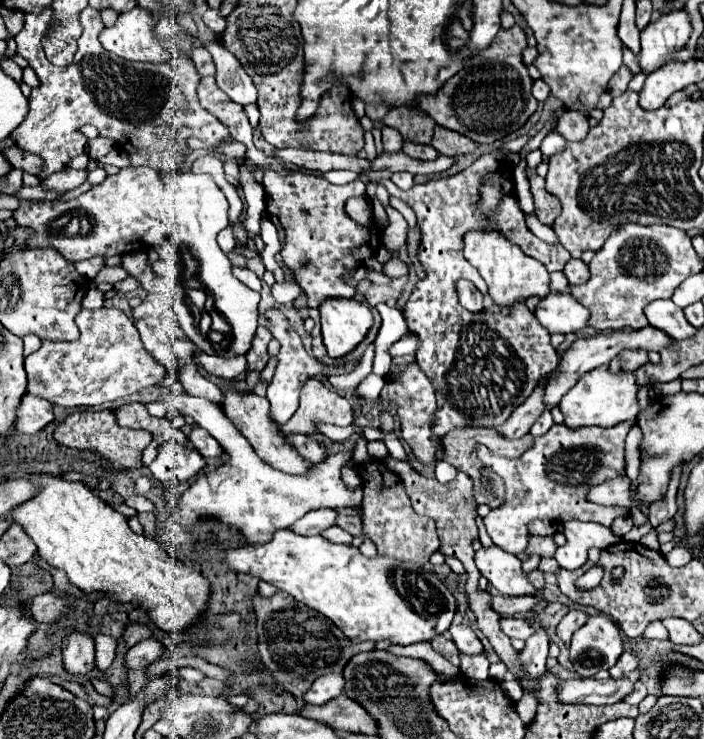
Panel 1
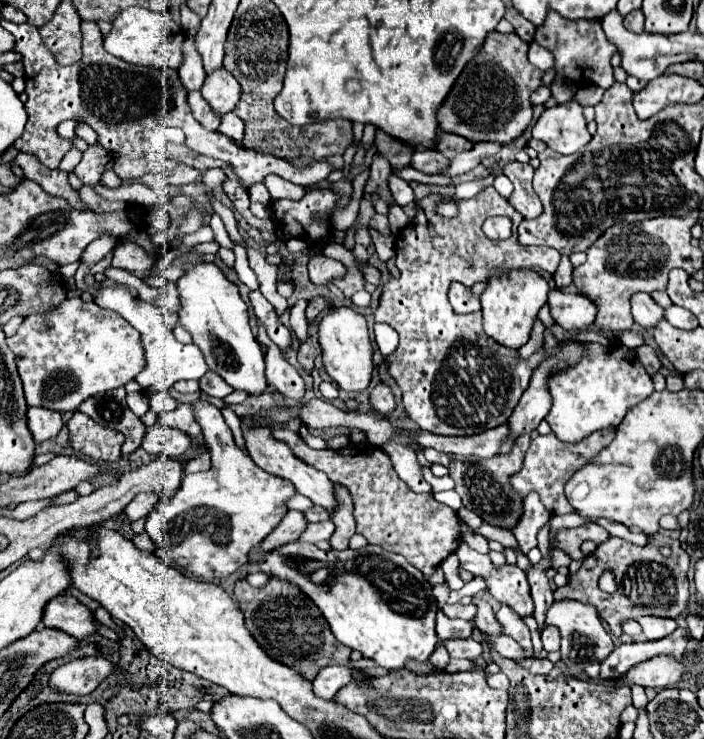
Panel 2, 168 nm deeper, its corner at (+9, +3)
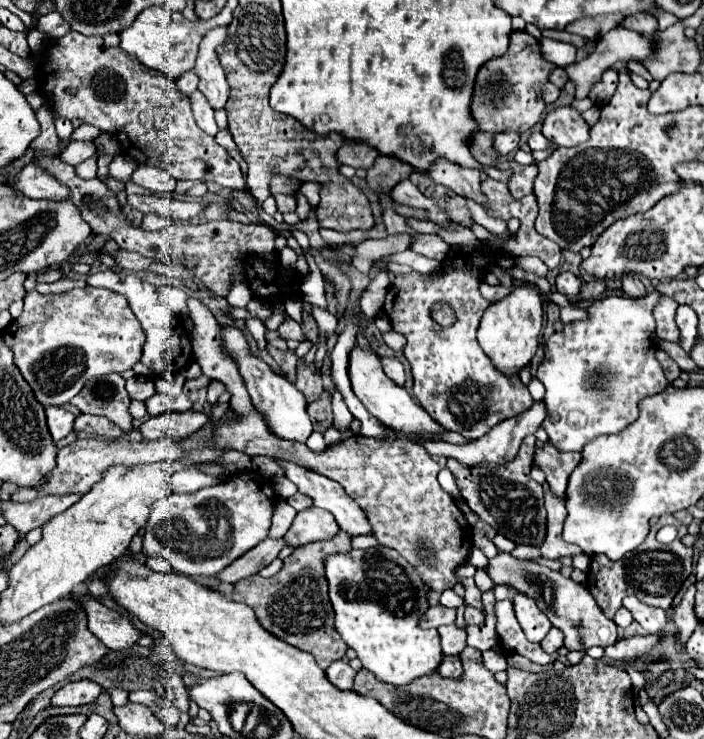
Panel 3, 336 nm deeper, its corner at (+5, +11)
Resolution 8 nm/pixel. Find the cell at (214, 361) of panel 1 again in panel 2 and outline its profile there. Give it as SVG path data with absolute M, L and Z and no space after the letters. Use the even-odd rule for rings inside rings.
M101 286L93 294L93 302L99 304L101 308L119 312L135 330L139 330L147 364L145 364L143 372L137 374L135 380L147 394L169 390L179 380L199 380L207 372L207 364L205 364L201 350L195 344L181 344L175 340L173 328L177 324L177 314L171 314L169 310L161 310L155 304L147 304L147 302L139 300L125 286Z

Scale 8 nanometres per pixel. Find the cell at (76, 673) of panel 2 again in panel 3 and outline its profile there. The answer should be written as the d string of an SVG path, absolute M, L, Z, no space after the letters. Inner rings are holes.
M77 680L71 684L65 684L61 690L55 692L51 706L81 706L87 702L93 702L101 694L101 686L93 680Z

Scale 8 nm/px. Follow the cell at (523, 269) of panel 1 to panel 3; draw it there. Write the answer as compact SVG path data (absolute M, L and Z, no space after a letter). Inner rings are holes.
M523 282L521 286L513 286L509 296L493 302L485 310L477 340L483 352L493 360L495 368L505 374L511 374L511 372L519 372L535 356L535 350L539 346L541 328L543 328L541 292L535 284Z

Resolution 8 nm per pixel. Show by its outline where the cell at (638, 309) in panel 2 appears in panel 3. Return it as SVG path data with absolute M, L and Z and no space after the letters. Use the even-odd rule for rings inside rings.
M625 276L623 278L623 292L631 298L645 298L647 296L647 290L645 290L643 282L635 276Z

